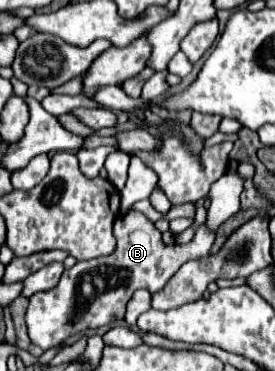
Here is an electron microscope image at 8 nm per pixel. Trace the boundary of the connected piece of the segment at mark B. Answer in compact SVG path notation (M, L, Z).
M129 210L125 216L115 220L113 234L117 240L113 254L93 258L91 262L77 262L73 268L63 272L55 288L31 296L25 320L33 346L47 350L73 334L79 336L113 320L123 320L125 304L137 288L145 288L149 292L161 290L165 282L181 268L181 264L209 256L215 240L215 234L211 234L203 224L195 230L195 238L189 244L165 246L155 224L135 210Z

